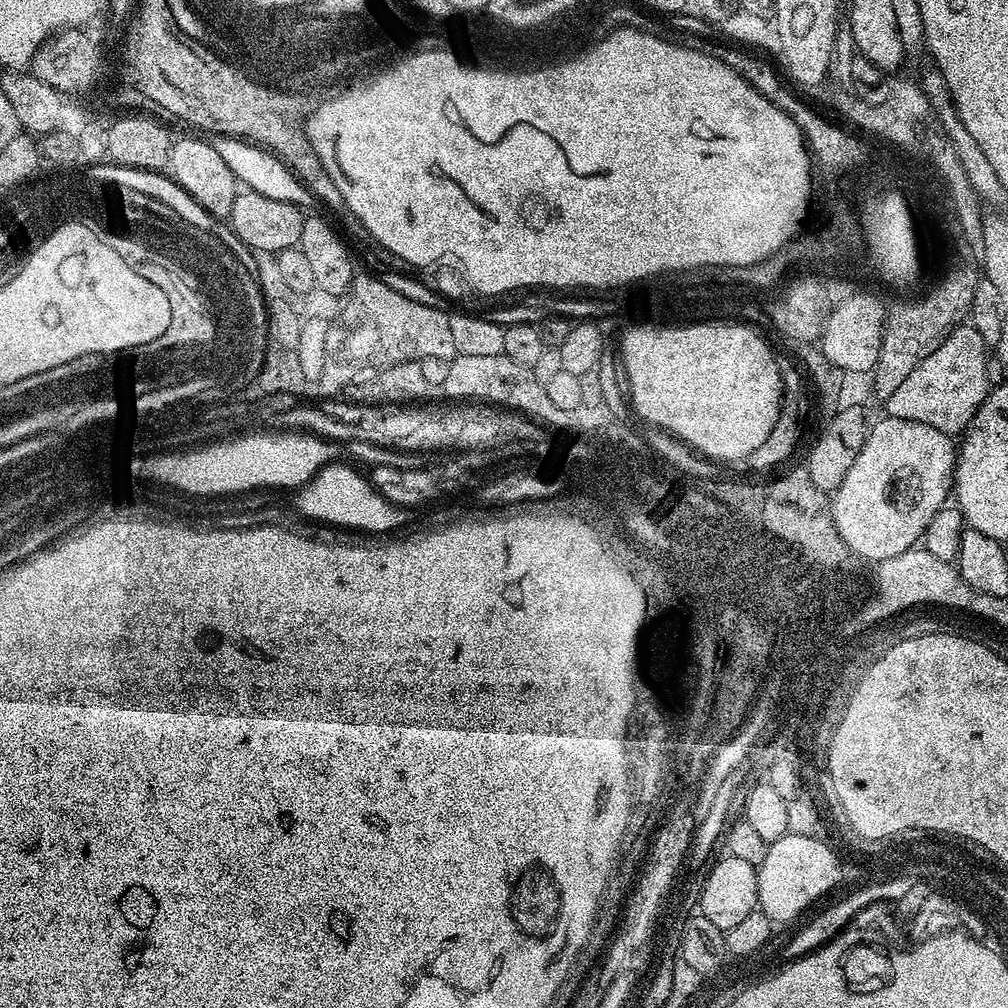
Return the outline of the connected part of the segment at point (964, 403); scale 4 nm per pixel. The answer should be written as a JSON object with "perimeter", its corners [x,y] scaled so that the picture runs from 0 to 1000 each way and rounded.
{"perimeter":[[[956,319],[944,326],[935,342],[915,357],[880,395],[877,401],[880,412],[915,419],[943,433],[955,430],[984,386],[976,335],[961,321]]]}

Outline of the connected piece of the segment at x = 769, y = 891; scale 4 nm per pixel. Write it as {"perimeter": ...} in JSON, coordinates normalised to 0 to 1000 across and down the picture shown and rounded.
{"perimeter":[[[772,831],[762,839],[760,851],[752,858],[752,901],[771,918],[794,909],[805,902],[806,889],[817,885],[829,873],[829,853],[816,841],[815,835],[806,831]]]}

